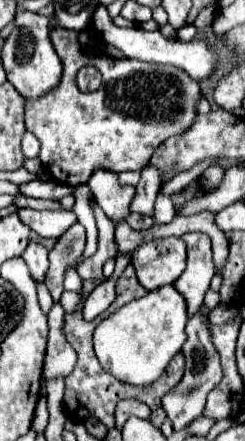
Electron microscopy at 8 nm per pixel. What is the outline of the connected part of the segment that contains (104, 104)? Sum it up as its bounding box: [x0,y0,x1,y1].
[26,28,202,187]

